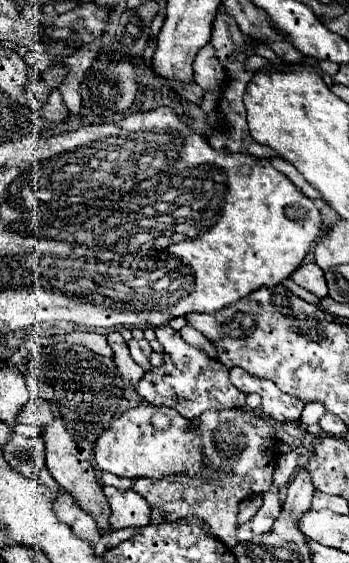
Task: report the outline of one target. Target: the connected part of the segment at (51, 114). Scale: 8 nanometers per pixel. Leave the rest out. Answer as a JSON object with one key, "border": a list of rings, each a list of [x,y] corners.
{"border":[[[51,90],[49,94],[51,94],[51,96],[47,98],[45,106],[41,108],[41,114],[43,114],[47,120],[53,120],[53,122],[63,122],[63,120],[67,120],[69,110],[67,110],[67,106],[65,106],[59,90]]]}

